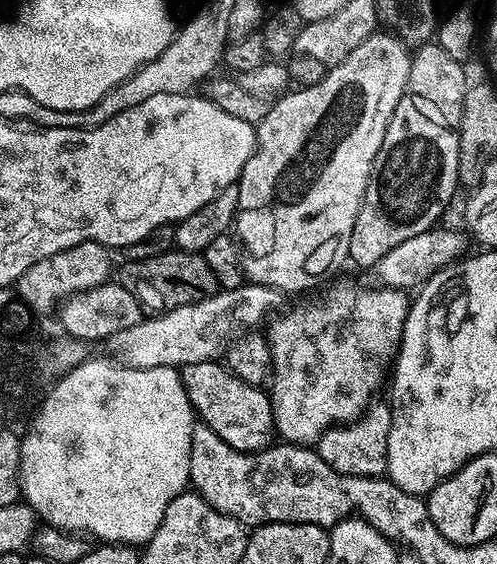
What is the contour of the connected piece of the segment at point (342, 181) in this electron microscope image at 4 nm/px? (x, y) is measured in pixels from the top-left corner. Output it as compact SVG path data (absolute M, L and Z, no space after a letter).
M376 29L371 35L365 37L365 41L361 41L361 45L357 45L357 49L353 49L353 53L349 53L349 57L345 57L339 63L334 64L324 74L323 79L317 81L317 85L288 90L286 93L280 94L271 103L269 113L257 125L255 152L249 157L245 169L239 174L237 184L239 211L235 215L233 231L241 244L241 251L245 256L243 269L250 282L274 287L283 293L286 293L286 291L307 291L310 287L317 286L334 267L339 267L342 263L348 262L349 237L353 237L353 225L357 221L357 213L361 209L367 186L371 180L371 173L375 169L375 158L381 149L381 141L385 141L385 129L389 129L389 121L403 96L410 68L411 55L403 40L394 33L386 35L382 29Z

